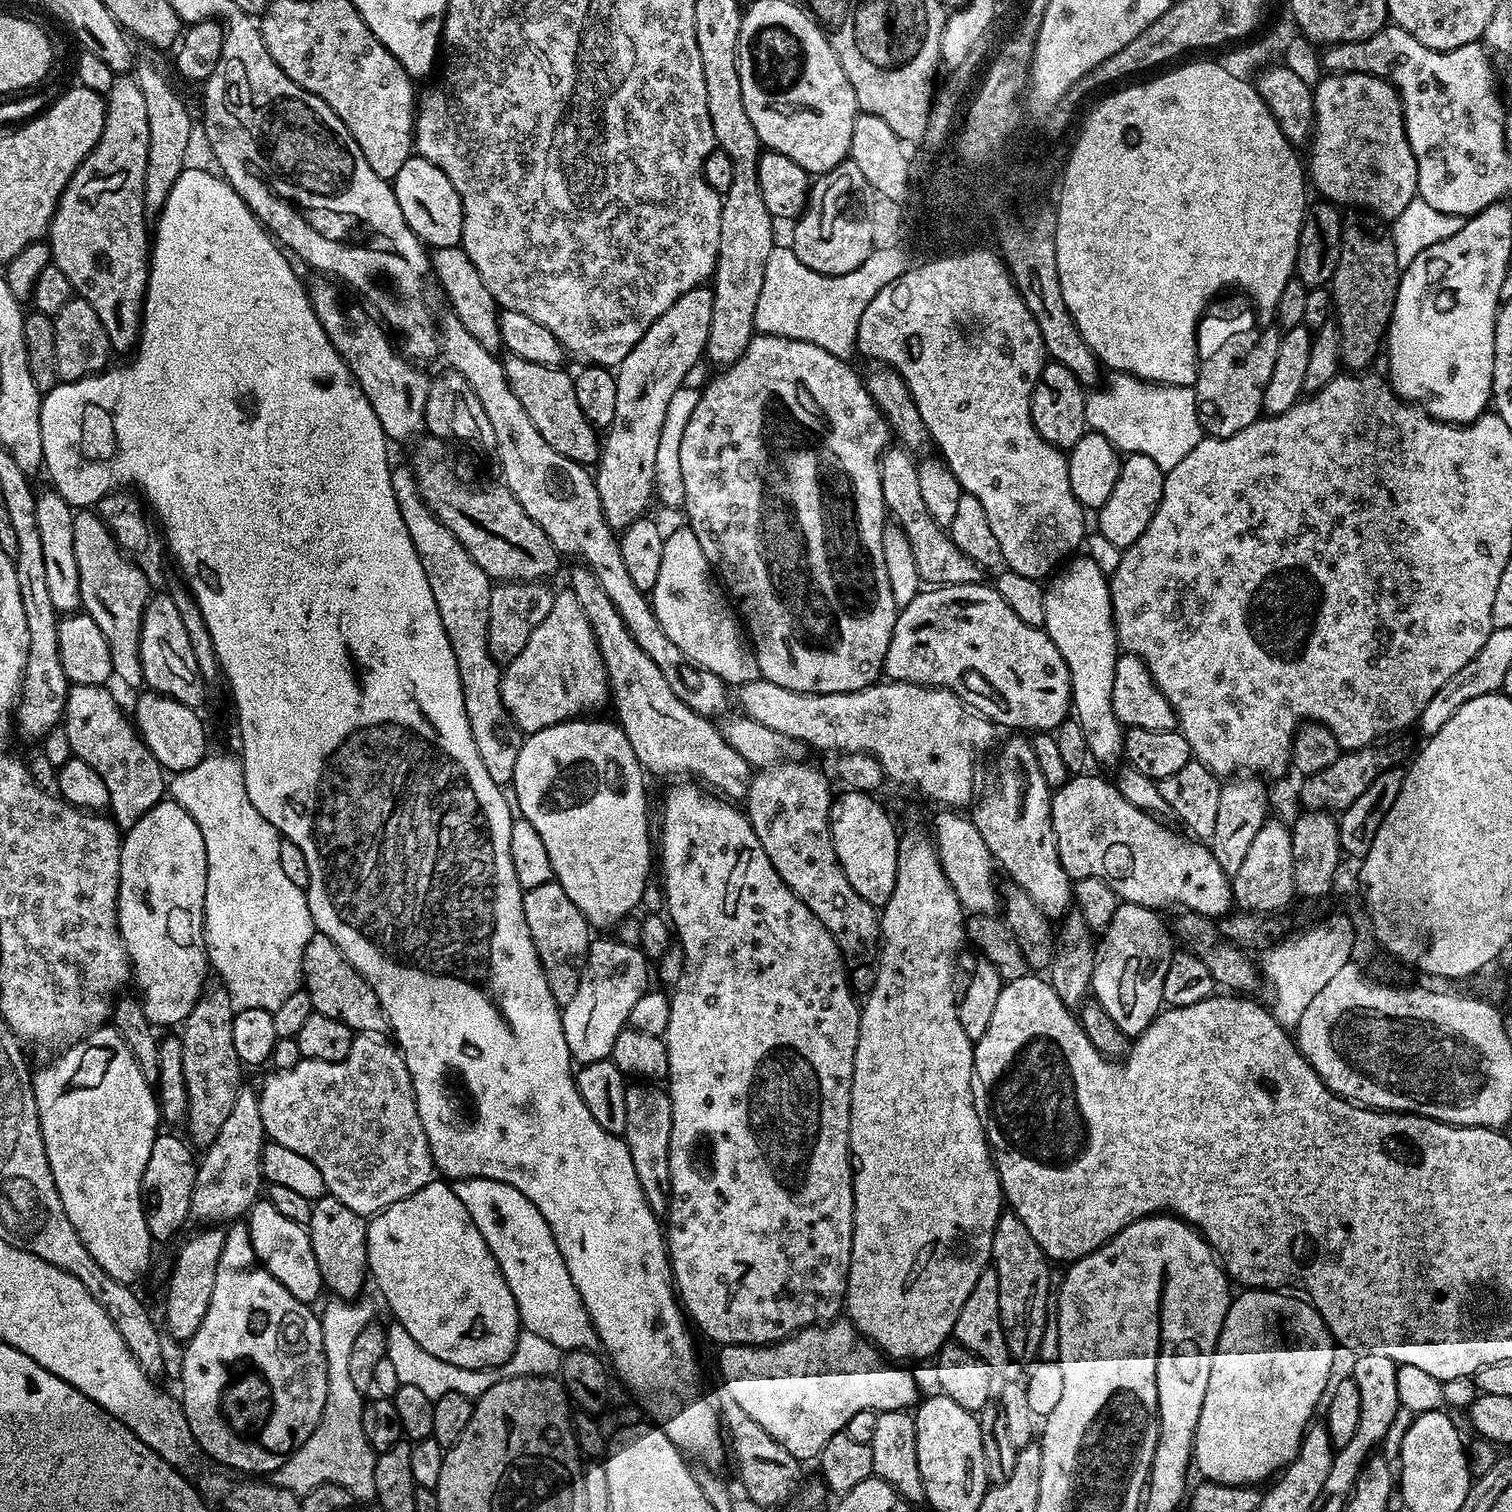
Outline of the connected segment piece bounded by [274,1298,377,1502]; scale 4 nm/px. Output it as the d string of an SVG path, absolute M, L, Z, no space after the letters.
M340 1298L329 1299L324 1312L319 1313L320 1329L322 1330L322 1346L324 1361L328 1371L328 1393L326 1406L320 1415L318 1426L298 1446L298 1450L285 1460L284 1464L274 1473L274 1482L279 1488L285 1488L297 1494L314 1491L323 1484L337 1484L344 1487L352 1495L353 1501L375 1501L374 1466L377 1453L362 1438L352 1440L354 1432L354 1408L352 1412L352 1396L357 1395L354 1382L350 1382L349 1363L350 1346L354 1346L354 1338L358 1338L358 1330L373 1323L372 1308L364 1298L355 1302L345 1302Z

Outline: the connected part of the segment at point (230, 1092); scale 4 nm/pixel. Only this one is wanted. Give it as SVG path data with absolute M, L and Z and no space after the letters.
M208 982L204 984L200 997L194 1002L194 1010L190 1010L178 1032L182 1042L182 1074L188 1099L186 1136L200 1150L206 1149L218 1137L242 1087L242 1065L238 1053L234 1051L233 1015L234 1009L224 985Z

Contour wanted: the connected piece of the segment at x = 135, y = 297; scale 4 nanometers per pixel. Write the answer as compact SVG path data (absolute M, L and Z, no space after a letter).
M126 74L117 75L105 94L106 121L102 136L94 150L87 155L71 176L52 215L47 243L52 261L70 280L75 295L90 302L108 336L109 347L116 353L128 353L139 341L141 314L145 290L148 286L150 259L150 232L146 230L145 172L149 157L149 123L147 107L135 79Z

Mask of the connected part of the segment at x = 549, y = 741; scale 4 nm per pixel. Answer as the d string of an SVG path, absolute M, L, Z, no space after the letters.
M600 718L564 720L546 730L531 733L521 743L518 750L518 763L514 766L514 778L510 788L511 791L516 791L514 804L519 815L526 822L530 822L530 826L534 826L534 830L538 830L538 835L542 837L542 843L546 846L546 854L550 858L552 875L556 883L562 886L562 890L566 890L570 902L574 902L574 906L578 906L578 910L582 910L582 914L593 929L608 928L608 930L612 930L621 920L631 917L636 912L634 910L639 906L640 899L644 896L644 883L647 882L648 875L654 872L654 836L653 833L652 836L648 833L648 792L644 789L646 773L640 767L634 749L630 746L630 738L626 738L619 723L613 722L611 719L609 719L610 721L596 719Z

